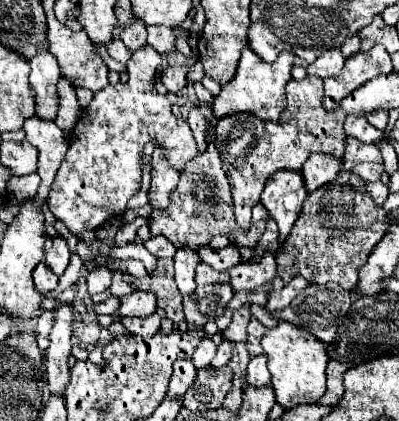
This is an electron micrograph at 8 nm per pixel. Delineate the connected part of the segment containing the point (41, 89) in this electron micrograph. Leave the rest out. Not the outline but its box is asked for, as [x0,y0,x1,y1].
[30,47,60,121]

